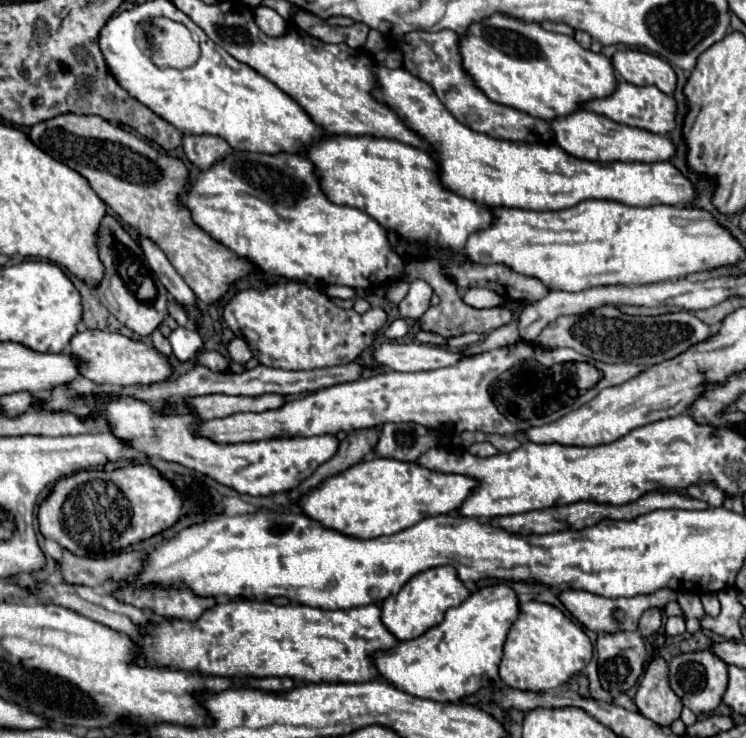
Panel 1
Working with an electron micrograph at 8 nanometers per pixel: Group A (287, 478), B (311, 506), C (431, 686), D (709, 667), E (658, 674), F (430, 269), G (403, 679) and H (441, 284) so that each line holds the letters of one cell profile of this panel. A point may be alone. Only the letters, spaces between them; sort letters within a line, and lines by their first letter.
A
B
C G
D
E
F H

